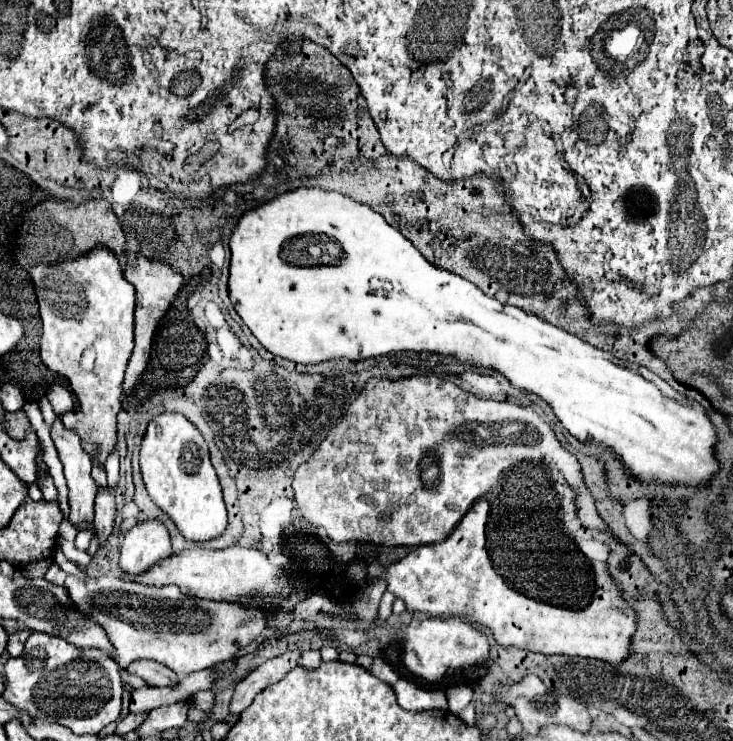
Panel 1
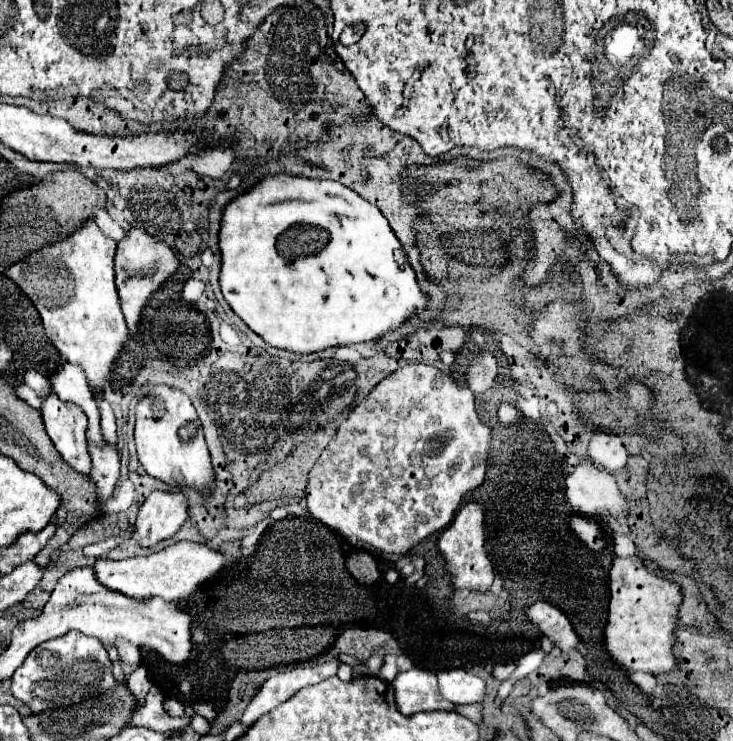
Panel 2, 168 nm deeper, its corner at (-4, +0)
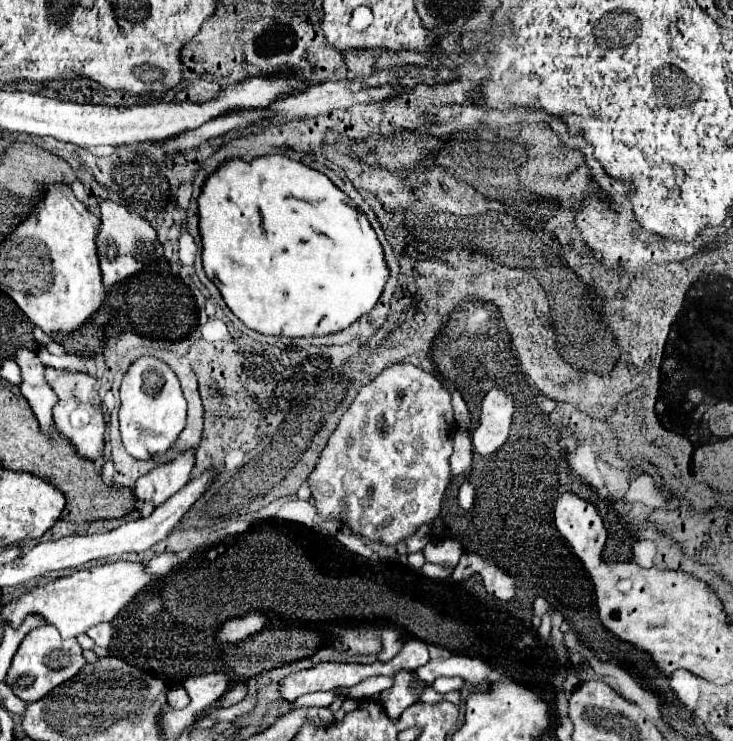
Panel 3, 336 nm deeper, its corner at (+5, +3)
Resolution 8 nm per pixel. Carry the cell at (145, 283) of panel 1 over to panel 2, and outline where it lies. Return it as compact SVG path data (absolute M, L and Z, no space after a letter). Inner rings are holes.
M130 227L126 237L122 241L118 241L118 249L116 249L116 257L114 257L114 269L116 269L116 289L120 295L120 307L122 313L126 317L126 325L132 333L132 337L138 335L138 319L142 315L142 309L146 307L150 295L178 269L180 261L174 255L174 251L154 239L152 235L148 235L144 229L140 227Z

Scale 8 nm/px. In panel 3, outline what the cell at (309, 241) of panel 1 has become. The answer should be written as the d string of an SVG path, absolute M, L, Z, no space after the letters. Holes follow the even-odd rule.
M261 156L261 158L253 158L251 162L235 158L235 160L227 160L215 174L211 174L199 196L199 232L203 242L203 270L207 278L219 288L229 310L247 328L265 336L309 338L309 336L327 336L327 334L341 332L375 308L389 280L389 264L385 260L383 246L375 230L371 228L365 212L343 190L339 190L323 172L307 168L301 162L295 162L285 156Z

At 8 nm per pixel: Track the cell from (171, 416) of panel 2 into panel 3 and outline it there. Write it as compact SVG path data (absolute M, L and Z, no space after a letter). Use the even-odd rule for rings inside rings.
M143 356L131 364L121 384L119 408L121 440L137 460L151 460L169 452L187 424L187 402L173 370L155 356Z

